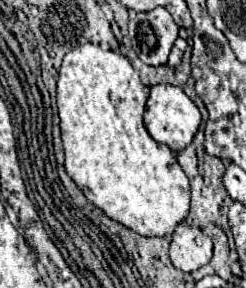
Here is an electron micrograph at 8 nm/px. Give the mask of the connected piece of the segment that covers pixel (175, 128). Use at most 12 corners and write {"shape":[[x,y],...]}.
{"shape":[[155,85],[145,127],[179,153],[193,141],[199,109],[175,85]]}

